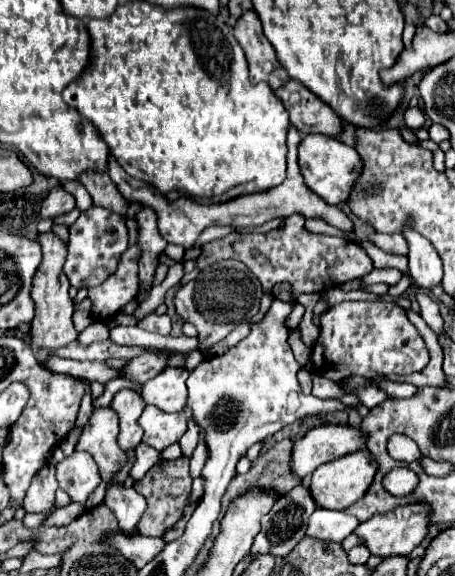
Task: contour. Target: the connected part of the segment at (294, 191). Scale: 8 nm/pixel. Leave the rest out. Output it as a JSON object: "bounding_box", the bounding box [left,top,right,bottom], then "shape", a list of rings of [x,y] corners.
{"bounding_box":[108,126,352,248],"shape":[[[290,126],[288,130],[288,176],[286,180],[276,186],[274,190],[268,192],[256,192],[256,194],[244,194],[240,198],[232,198],[228,202],[220,202],[220,204],[198,204],[192,202],[190,198],[178,198],[178,200],[168,200],[164,194],[160,194],[154,186],[140,182],[132,176],[128,176],[124,172],[124,168],[116,162],[116,158],[108,156],[108,174],[112,178],[112,182],[116,184],[118,192],[126,198],[126,202],[140,202],[148,208],[152,208],[158,216],[158,230],[160,236],[170,242],[170,244],[178,244],[182,248],[192,248],[192,244],[196,242],[196,238],[200,236],[200,232],[208,226],[232,226],[232,228],[248,228],[248,226],[262,226],[268,220],[274,218],[286,218],[294,212],[302,212],[306,218],[320,218],[332,226],[336,226],[342,232],[352,232],[352,222],[350,218],[338,208],[338,206],[330,206],[326,204],[320,196],[314,196],[312,190],[304,184],[300,168],[298,168],[298,144],[302,140],[302,134]]]}

